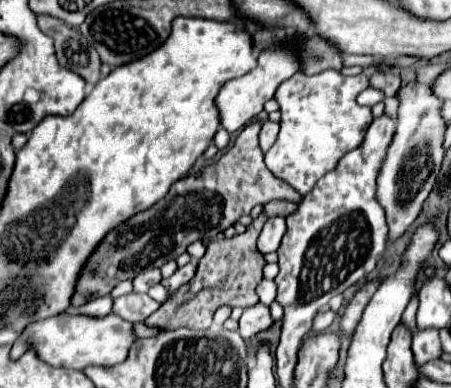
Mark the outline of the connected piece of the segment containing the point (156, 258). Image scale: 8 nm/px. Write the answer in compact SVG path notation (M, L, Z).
M257 121L249 123L217 163L179 179L165 199L113 229L81 271L77 291L73 295L73 307L81 307L97 297L109 295L119 281L133 279L143 269L161 267L163 263L177 259L193 241L213 239L231 227L241 215L249 215L255 205L263 205L273 199L299 203L301 195L265 167L263 151L257 143L259 125L261 123Z

